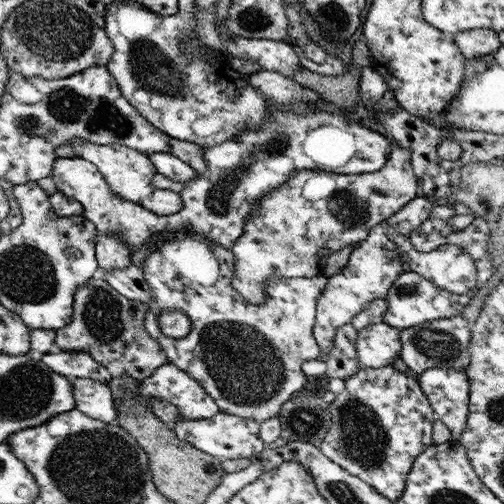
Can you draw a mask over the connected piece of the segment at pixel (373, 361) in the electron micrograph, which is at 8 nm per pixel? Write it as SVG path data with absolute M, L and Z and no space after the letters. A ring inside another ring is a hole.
M382 322L368 325L357 334L355 348L362 367L382 368L399 357L402 342L397 328Z

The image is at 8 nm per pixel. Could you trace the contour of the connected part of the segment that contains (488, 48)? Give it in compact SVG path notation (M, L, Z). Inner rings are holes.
M485 28L456 33L454 40L456 40L459 52L462 52L466 59L488 55L503 45L496 31Z

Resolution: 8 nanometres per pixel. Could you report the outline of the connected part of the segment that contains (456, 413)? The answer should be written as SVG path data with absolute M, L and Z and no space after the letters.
M429 368L418 375L420 387L436 414L452 433L451 440L460 439L468 418L468 375L458 369Z

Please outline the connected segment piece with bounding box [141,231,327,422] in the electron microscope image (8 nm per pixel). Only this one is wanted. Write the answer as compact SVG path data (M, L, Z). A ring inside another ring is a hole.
M172 231L171 234L158 236L154 250L146 256L141 268L152 292L155 293L147 304L149 310L146 328L163 346L167 354L168 368L183 370L199 381L199 384L215 397L222 413L247 416L262 422L274 417L296 390L304 388L306 376L300 366L304 360L318 359L321 354L314 326L318 318L319 296L327 286L327 277L324 274L312 278L272 278L264 284L267 292L266 302L258 306L249 304L232 286L236 269L233 252L194 231ZM164 309L178 309L188 314L192 321L192 330L188 337L172 338L163 332L159 316L160 311Z

